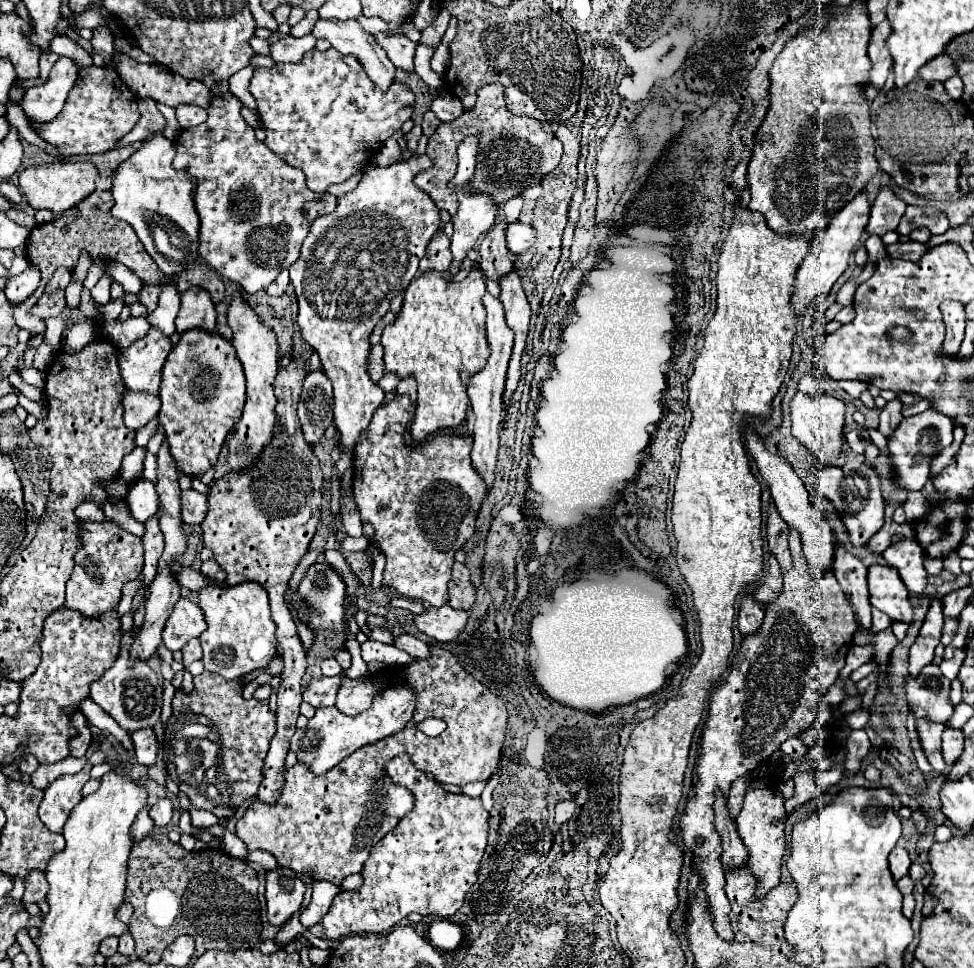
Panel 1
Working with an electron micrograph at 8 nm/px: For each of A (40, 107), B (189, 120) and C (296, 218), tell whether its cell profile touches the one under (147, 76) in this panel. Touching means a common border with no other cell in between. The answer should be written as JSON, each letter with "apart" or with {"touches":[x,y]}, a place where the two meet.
{"A":"apart","B":{"touches":[191,103]},"C":{"touches":[210,100]}}

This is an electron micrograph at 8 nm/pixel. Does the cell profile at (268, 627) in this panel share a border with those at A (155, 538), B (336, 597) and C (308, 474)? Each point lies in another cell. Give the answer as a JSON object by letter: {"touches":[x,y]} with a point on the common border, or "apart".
{"A":"apart","B":"apart","C":{"touches":[268,603]}}

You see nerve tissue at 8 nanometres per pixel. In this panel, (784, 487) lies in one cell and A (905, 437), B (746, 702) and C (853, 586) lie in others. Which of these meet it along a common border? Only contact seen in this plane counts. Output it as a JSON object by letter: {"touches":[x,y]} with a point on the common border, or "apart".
{"A":"apart","B":{"touches":[805,557]},"C":{"touches":[834,554]}}

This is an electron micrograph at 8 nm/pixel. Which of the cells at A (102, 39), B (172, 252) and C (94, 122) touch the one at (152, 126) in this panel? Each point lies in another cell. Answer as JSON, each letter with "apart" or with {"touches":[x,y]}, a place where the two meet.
{"A":"apart","B":{"touches":[148,135]},"C":{"touches":[135,123]}}

